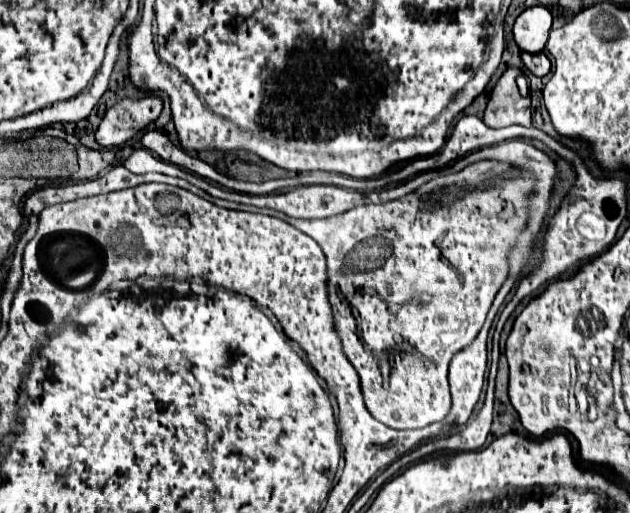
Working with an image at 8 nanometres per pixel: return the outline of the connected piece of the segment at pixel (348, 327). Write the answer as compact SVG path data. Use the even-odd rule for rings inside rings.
M479 161L479 163L475 163L475 165L465 167L465 169L459 171L459 173L451 173L451 175L445 175L445 177L437 177L435 181L429 181L427 185L423 185L421 189L417 189L415 193L409 193L407 197L401 197L401 199L397 199L397 201L379 203L379 205L373 205L373 203L371 203L371 205L359 205L357 209L351 209L351 211L341 213L341 215L335 215L335 217L327 217L327 219L291 219L291 217L287 217L287 215L281 212L276 212L277 217L285 219L287 223L291 223L293 227L297 227L299 231L303 231L303 233L307 233L309 237L313 237L313 239L319 243L319 247L323 249L325 259L327 259L329 303L331 303L331 309L333 309L333 321L335 321L337 335L339 335L339 339L341 339L341 343L343 343L343 353L345 353L345 357L349 357L349 363L355 367L355 371L357 371L357 375L359 375L359 379L361 379L361 393L363 393L363 401L365 401L367 411L369 411L377 421L381 421L383 425L387 425L387 427L391 427L391 429L419 429L419 427L425 427L425 425L443 421L445 415L449 413L449 407L451 407L451 395L449 395L449 383L447 383L447 367L449 367L449 361L451 361L451 357L453 357L459 349L467 347L467 345L473 341L473 337L477 337L479 329L483 327L485 315L487 315L487 311L489 311L489 307L491 307L491 303L493 303L493 299L495 299L495 293L499 291L501 283L503 283L505 277L507 277L507 251L515 245L517 235L523 231L523 227L525 227L525 223L527 223L527 199L529 199L529 193L531 193L531 179L529 179L527 173L513 171L513 169L509 169L507 165L495 163L495 161ZM349 253L351 253L351 259L357 263L357 269L373 269L373 271L357 271L357 269L351 269L349 263L347 263L347 255L349 255ZM367 289L369 289L369 295L371 295L371 297L363 297L363 305L359 305L359 321L365 323L365 327L363 327L363 329L365 329L365 331L363 331L363 341L361 341L361 339L359 339L359 333L357 333L357 317L353 315L353 309L357 309L355 297L359 299L361 295L367 293ZM377 291L379 291L379 297L381 297L385 303L397 305L395 317L397 317L399 325L397 325L397 321L395 321L395 317L393 317L393 313L391 313L391 307L389 307L389 313L383 317L383 321L377 321L377 323L371 323L371 321L369 321L369 313L375 313L375 309L377 309L377 305L379 305L379 301L381 301L379 297L375 297ZM401 333L403 333L403 347L399 347L397 353L395 353L395 359L393 359L393 365L391 365L391 373L389 373L389 381L387 381L387 385L385 385L385 381L383 381L383 377L381 377L381 371L379 371L379 361L363 347L363 343L367 343L367 347L373 349L373 351L389 351L389 349L393 349L395 345L401 345Z

